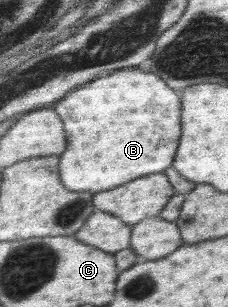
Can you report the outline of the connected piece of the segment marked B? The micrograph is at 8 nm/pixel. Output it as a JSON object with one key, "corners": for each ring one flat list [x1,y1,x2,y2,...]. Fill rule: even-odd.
{"corners":[[128,68,112,72,104,77,98,77,77,86,71,92,68,92,61,100,52,105,52,109,62,119,65,135,68,141,66,149,59,155,59,174,60,182,72,191,89,191,92,193,101,192,104,190,115,188,116,186,128,183,138,177,148,176,152,173,161,173,169,169,173,164,176,149,178,149,180,137,182,136,182,103,176,91,172,91,164,81,160,81,154,73,146,73,142,68]]}

